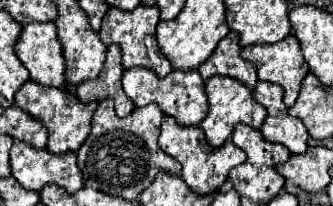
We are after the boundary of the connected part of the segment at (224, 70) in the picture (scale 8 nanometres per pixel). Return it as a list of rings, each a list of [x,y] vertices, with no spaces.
[[[231,31],[227,37],[223,37],[219,41],[213,55],[199,67],[199,75],[203,79],[209,79],[213,75],[231,77],[231,79],[241,81],[245,87],[255,89],[255,85],[257,85],[257,69],[249,61],[243,61],[239,51],[241,49],[239,49],[237,33]]]

